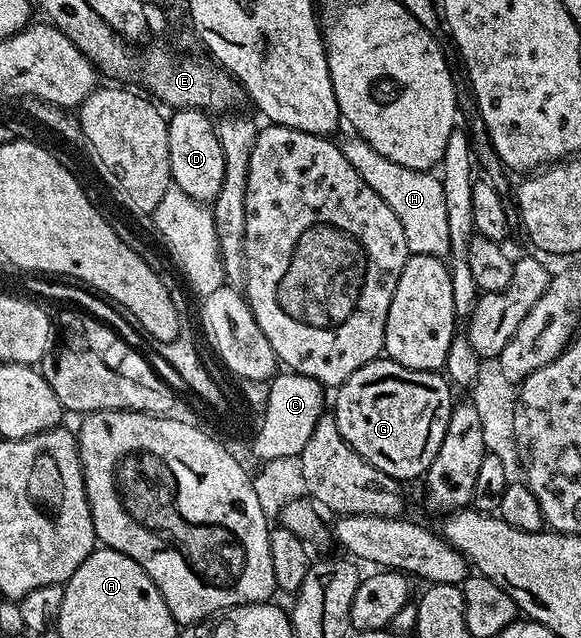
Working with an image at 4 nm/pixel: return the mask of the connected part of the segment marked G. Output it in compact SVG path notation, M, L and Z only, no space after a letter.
M382 355L360 367L343 385L337 386L338 398L335 401L333 398L332 416L338 424L340 435L365 461L384 471L384 475L406 483L413 477L421 478L440 451L450 412L456 404L455 398L450 398L450 389L451 382L441 372L409 369Z

